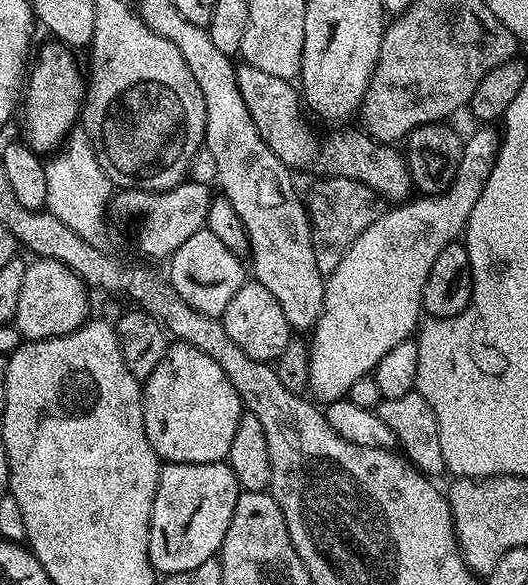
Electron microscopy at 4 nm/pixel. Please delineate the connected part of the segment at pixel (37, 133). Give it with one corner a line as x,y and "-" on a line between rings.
52,43
41,49
37,66
32,66
27,77
27,88
23,93
23,113
25,109
24,144
38,155
49,155
60,150
70,133
78,124
83,108
83,98
87,92
86,82
81,82
81,69
73,58
74,50
68,45

